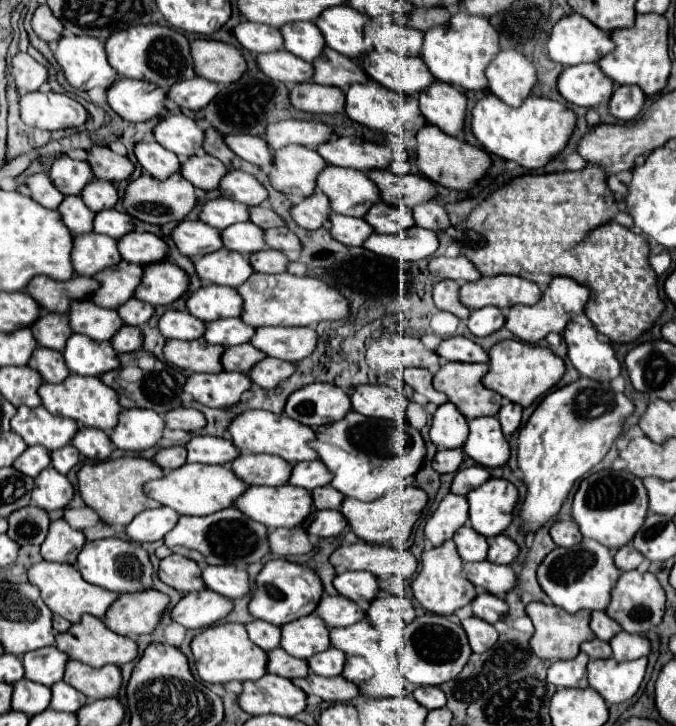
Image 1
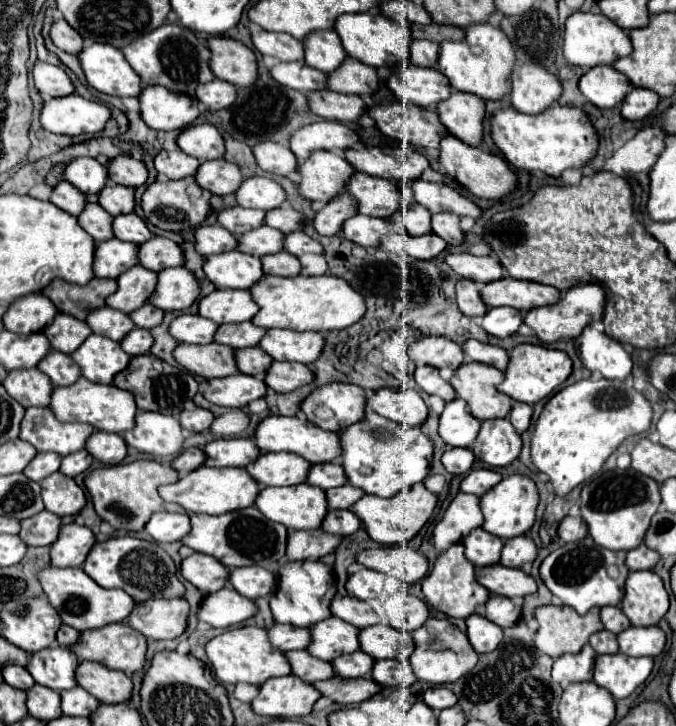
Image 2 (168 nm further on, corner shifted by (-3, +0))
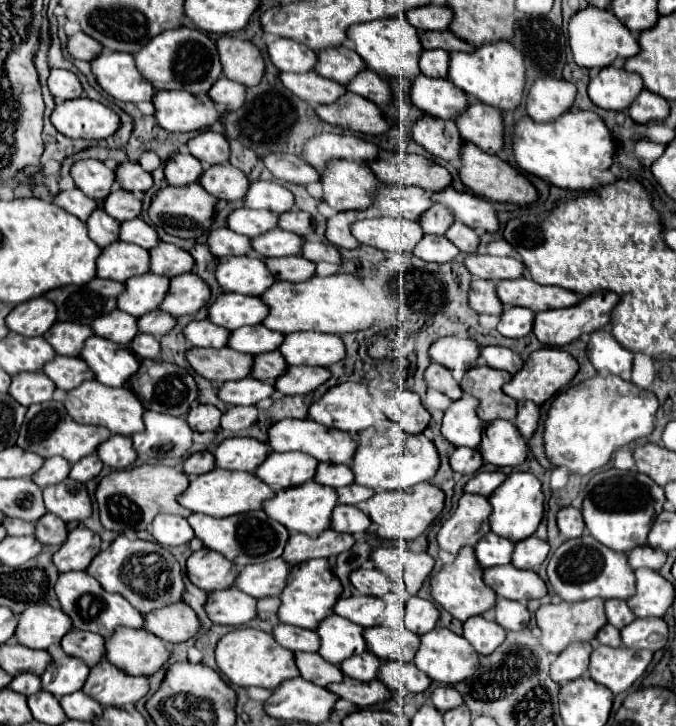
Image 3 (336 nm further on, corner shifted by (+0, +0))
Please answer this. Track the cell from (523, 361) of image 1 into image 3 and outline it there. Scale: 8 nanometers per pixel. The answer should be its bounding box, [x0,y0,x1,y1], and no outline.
[503,349,579,405]

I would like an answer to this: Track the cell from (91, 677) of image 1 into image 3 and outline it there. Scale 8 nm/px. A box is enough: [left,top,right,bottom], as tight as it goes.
[81,659,149,707]

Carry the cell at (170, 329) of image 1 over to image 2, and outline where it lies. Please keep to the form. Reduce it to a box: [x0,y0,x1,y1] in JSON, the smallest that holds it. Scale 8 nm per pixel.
[170,313,218,343]

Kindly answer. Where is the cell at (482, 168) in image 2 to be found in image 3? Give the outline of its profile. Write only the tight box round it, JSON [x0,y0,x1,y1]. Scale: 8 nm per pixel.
[457,143,537,205]

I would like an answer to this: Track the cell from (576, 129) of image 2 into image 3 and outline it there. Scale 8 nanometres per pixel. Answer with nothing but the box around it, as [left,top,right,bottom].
[511,111,615,191]

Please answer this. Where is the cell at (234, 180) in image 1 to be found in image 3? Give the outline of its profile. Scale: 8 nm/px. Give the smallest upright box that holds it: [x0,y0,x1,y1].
[245,181,293,213]

